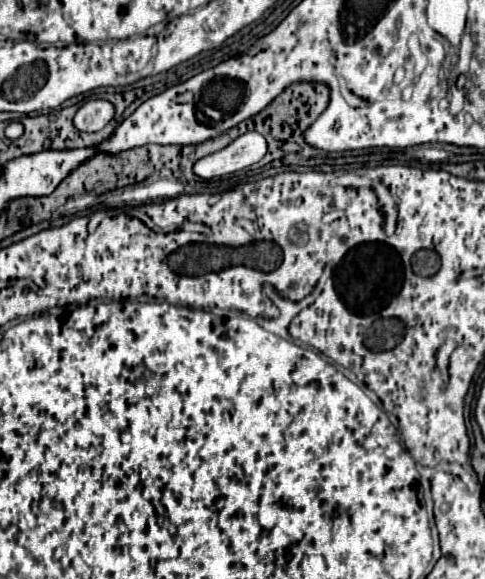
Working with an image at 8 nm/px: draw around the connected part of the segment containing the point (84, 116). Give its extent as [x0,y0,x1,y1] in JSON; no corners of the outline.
[74,99,114,131]

